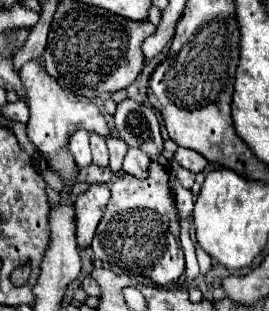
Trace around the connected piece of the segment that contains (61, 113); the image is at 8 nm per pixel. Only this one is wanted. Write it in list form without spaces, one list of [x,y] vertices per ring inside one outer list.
[[[28,60],[20,70],[20,80],[26,90],[26,102],[30,106],[30,122],[28,122],[28,136],[36,144],[36,148],[50,156],[50,166],[54,170],[60,170],[64,182],[72,186],[74,180],[74,160],[66,152],[68,138],[72,132],[84,128],[89,132],[96,132],[104,138],[112,134],[100,108],[94,102],[76,102],[68,98],[68,94],[58,86],[58,82],[46,72],[46,68],[40,64],[40,60]]]

